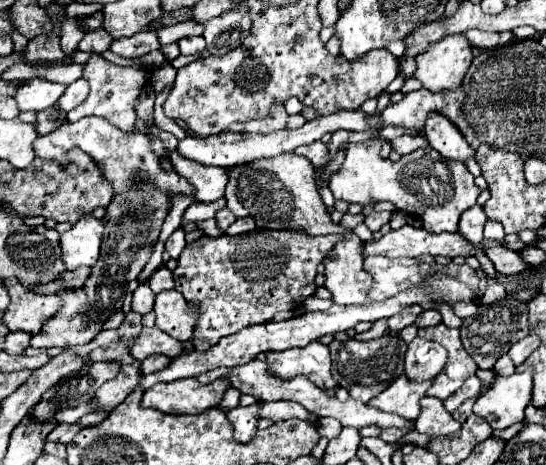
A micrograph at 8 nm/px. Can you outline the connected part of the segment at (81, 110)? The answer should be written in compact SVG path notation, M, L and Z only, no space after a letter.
M92 53L90 59L84 63L82 77L90 83L90 95L76 109L68 111L68 121L74 123L82 117L96 115L96 117L106 119L108 123L112 123L120 131L132 133L134 127L136 127L136 117L138 117L134 107L136 107L136 101L138 101L142 89L148 83L148 71L142 69L142 67L134 67L134 65L132 67L122 67L122 65L116 65L108 59L104 59L98 53Z

